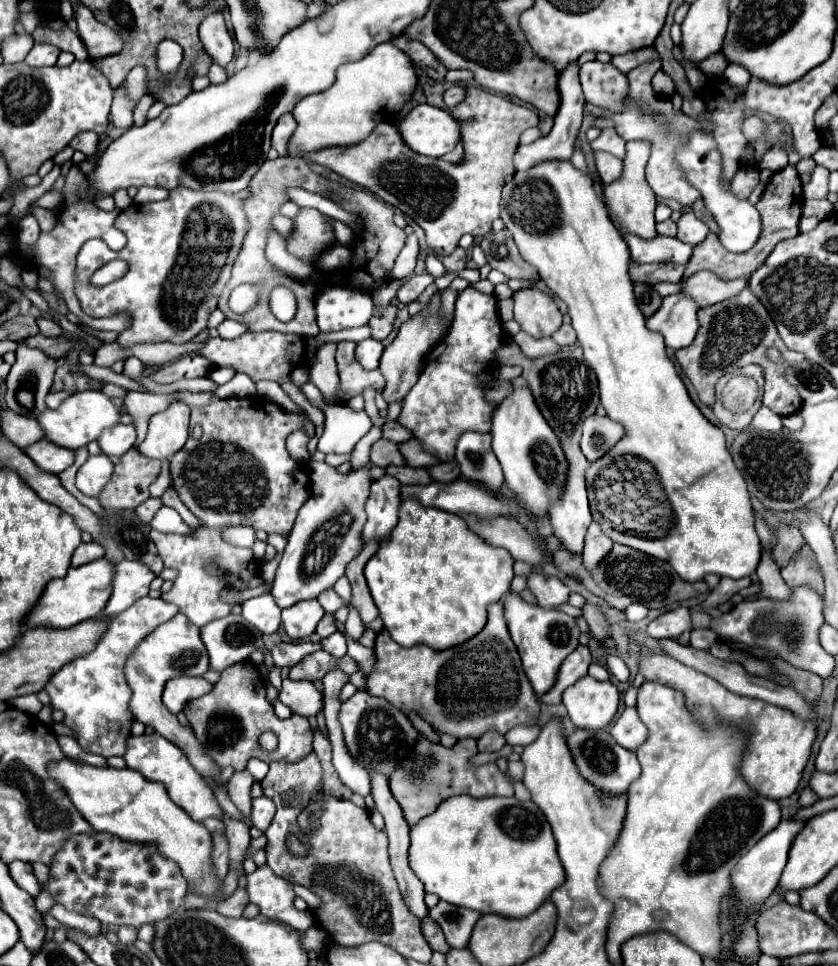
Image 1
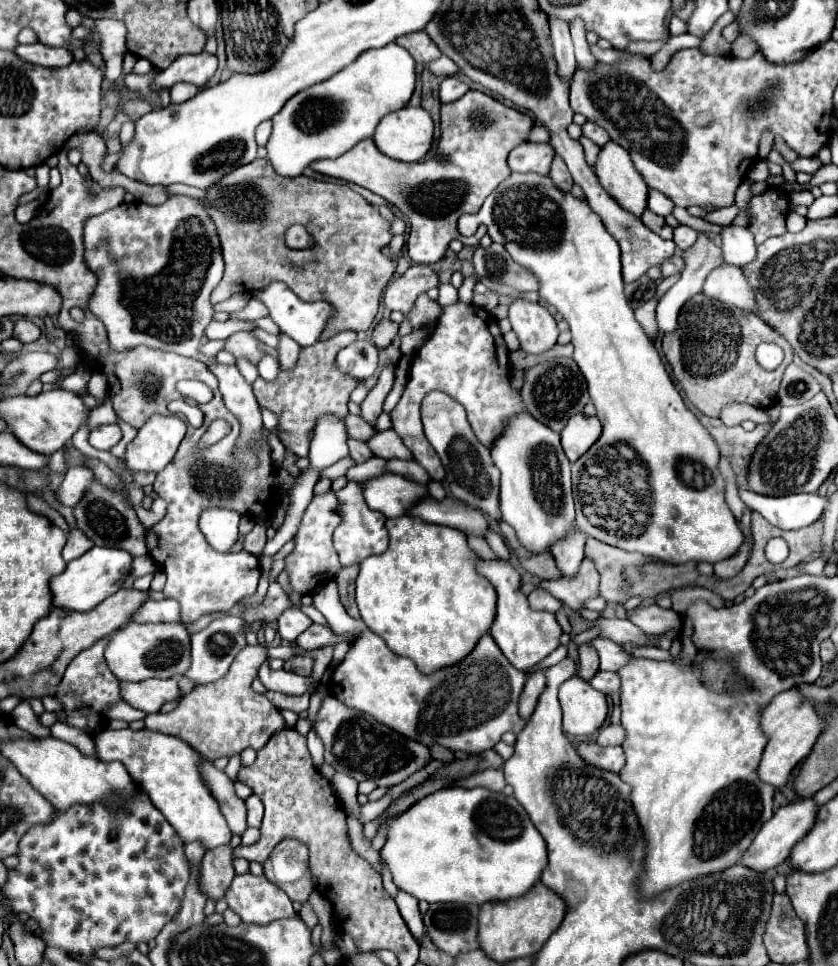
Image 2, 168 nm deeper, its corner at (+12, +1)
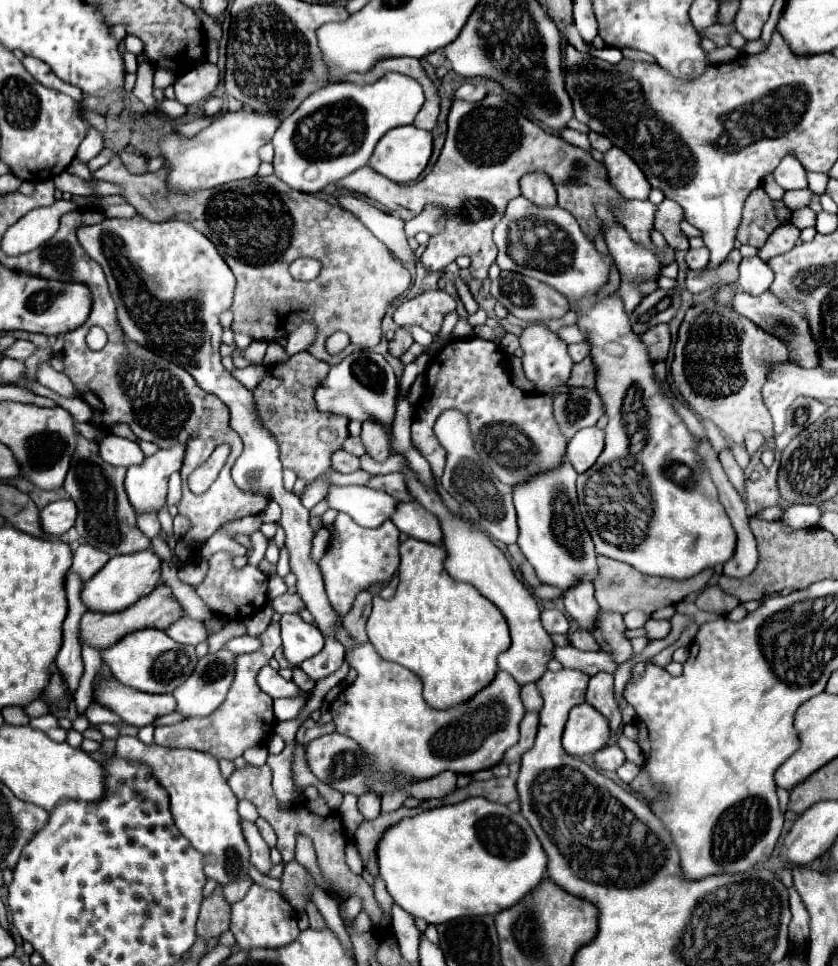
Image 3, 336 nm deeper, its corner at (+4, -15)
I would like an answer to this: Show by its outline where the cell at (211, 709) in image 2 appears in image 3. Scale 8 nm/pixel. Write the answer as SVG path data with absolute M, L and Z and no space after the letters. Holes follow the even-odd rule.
M272 622L266 628L266 632L258 638L260 638L262 646L256 652L236 656L236 676L234 676L234 682L230 686L230 692L228 692L224 704L206 718L192 718L192 720L182 720L182 722L172 724L172 726L158 726L154 730L154 742L158 746L164 746L164 748L192 748L192 750L208 752L218 760L220 758L234 760L234 758L242 756L246 748L264 744L268 740L268 736L274 730L276 718L274 718L274 712L272 712L272 698L258 688L256 676L258 676L260 668L270 662L270 658L274 656L274 650L278 646L282 646L280 624Z

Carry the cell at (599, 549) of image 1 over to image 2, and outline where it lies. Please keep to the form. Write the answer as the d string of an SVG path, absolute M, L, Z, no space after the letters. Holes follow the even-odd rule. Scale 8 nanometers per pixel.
M584 558L580 572L572 578L560 578L557 580L544 580L538 584L521 583L521 591L528 594L532 588L542 588L550 592L559 599L564 605L572 610L582 610L582 604L586 598L598 596L598 582L600 574L596 572L596 566L592 560Z

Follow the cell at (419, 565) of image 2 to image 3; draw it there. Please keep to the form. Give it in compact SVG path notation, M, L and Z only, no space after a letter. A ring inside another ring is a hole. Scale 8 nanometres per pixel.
M414 538L402 542L398 590L390 600L382 600L376 596L372 614L368 618L370 644L384 660L396 662L416 672L416 676L420 676L424 684L426 704L436 710L462 704L464 700L470 700L476 692L480 692L480 688L486 688L498 672L496 656L500 652L506 652L510 644L508 624L504 622L504 616L498 612L498 608L490 604L490 600L484 600L484 596L480 596L480 592L476 592L472 584L450 578L444 570L444 558L444 548L436 544L420 542Z

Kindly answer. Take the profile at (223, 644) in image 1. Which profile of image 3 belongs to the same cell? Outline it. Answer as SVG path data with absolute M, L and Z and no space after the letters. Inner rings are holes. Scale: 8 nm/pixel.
M218 650L216 654L202 656L194 668L194 674L172 692L172 696L176 698L176 712L180 712L184 720L212 714L224 702L232 680L234 680L234 654L232 652Z

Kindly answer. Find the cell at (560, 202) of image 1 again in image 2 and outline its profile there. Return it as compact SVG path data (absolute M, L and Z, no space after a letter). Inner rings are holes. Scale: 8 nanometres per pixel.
M510 174L484 200L476 216L486 224L490 238L504 244L512 260L538 278L540 298L552 304L568 322L574 346L572 358L588 382L590 400L604 426L596 444L572 464L572 492L580 530L610 546L640 552L668 564L716 564L734 556L744 544L744 534L724 498L726 482L718 470L720 450L712 434L686 408L654 342L634 318L634 310L622 292L620 248L604 228L600 216L590 210L584 198L556 188L550 176L540 174ZM688 462L706 470L702 476L696 476L694 482L686 482L680 470L688 466Z

